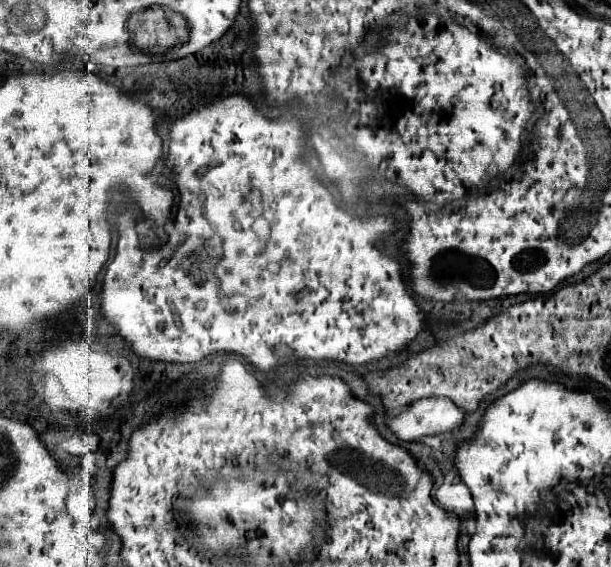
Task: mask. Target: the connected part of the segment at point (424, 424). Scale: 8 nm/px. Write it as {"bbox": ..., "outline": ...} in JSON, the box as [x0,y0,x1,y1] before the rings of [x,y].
{"bbox":[390,397,464,441],"outline":[[[428,397],[414,401],[406,413],[390,417],[390,429],[402,441],[416,441],[420,437],[442,435],[462,427],[464,413],[446,397]]]}

